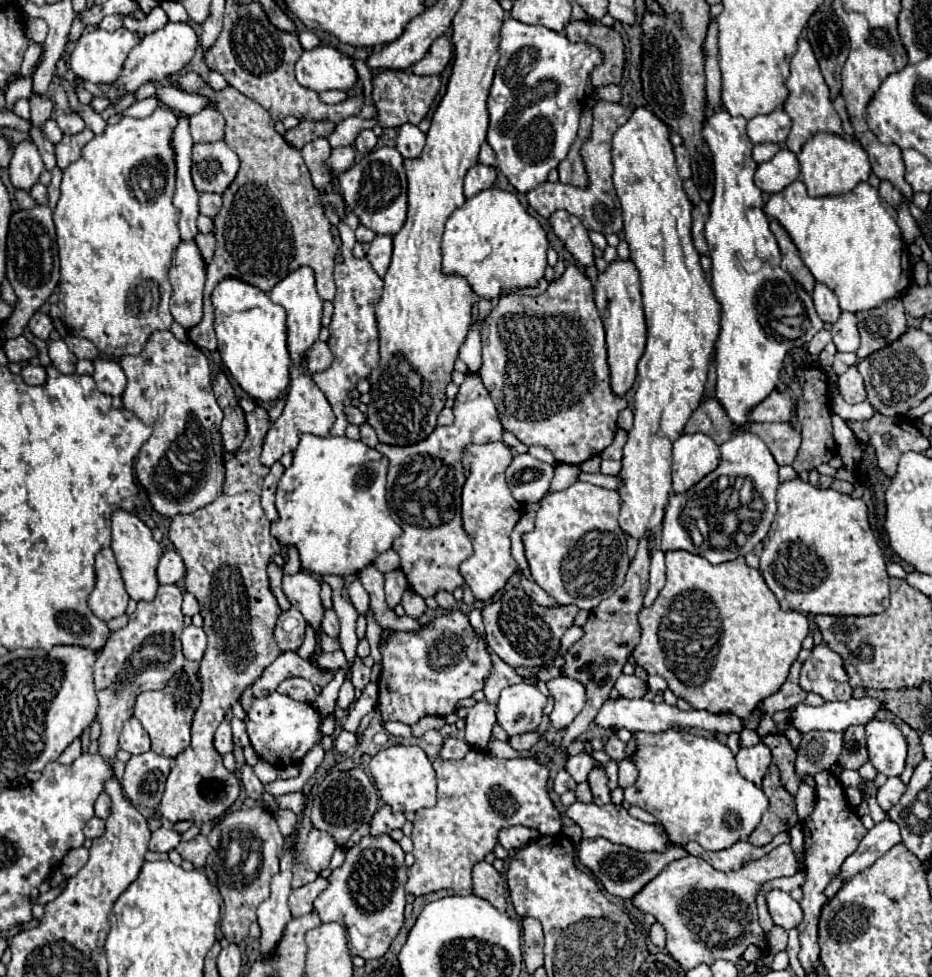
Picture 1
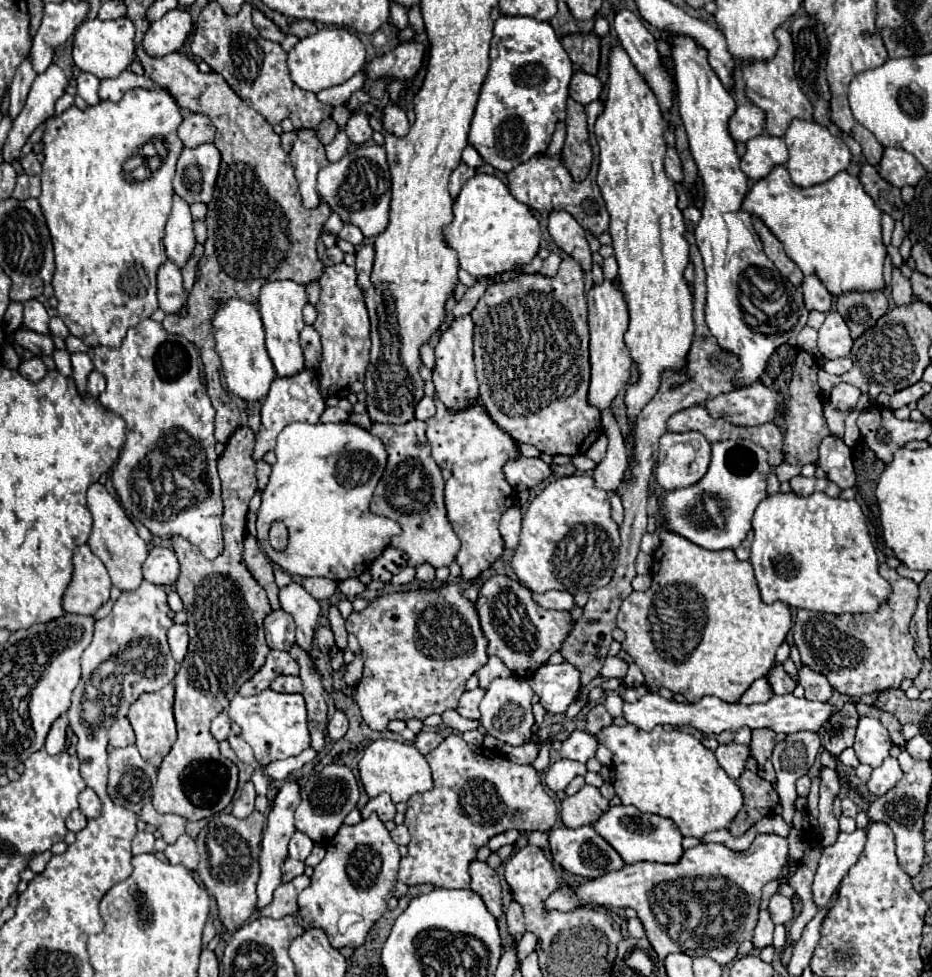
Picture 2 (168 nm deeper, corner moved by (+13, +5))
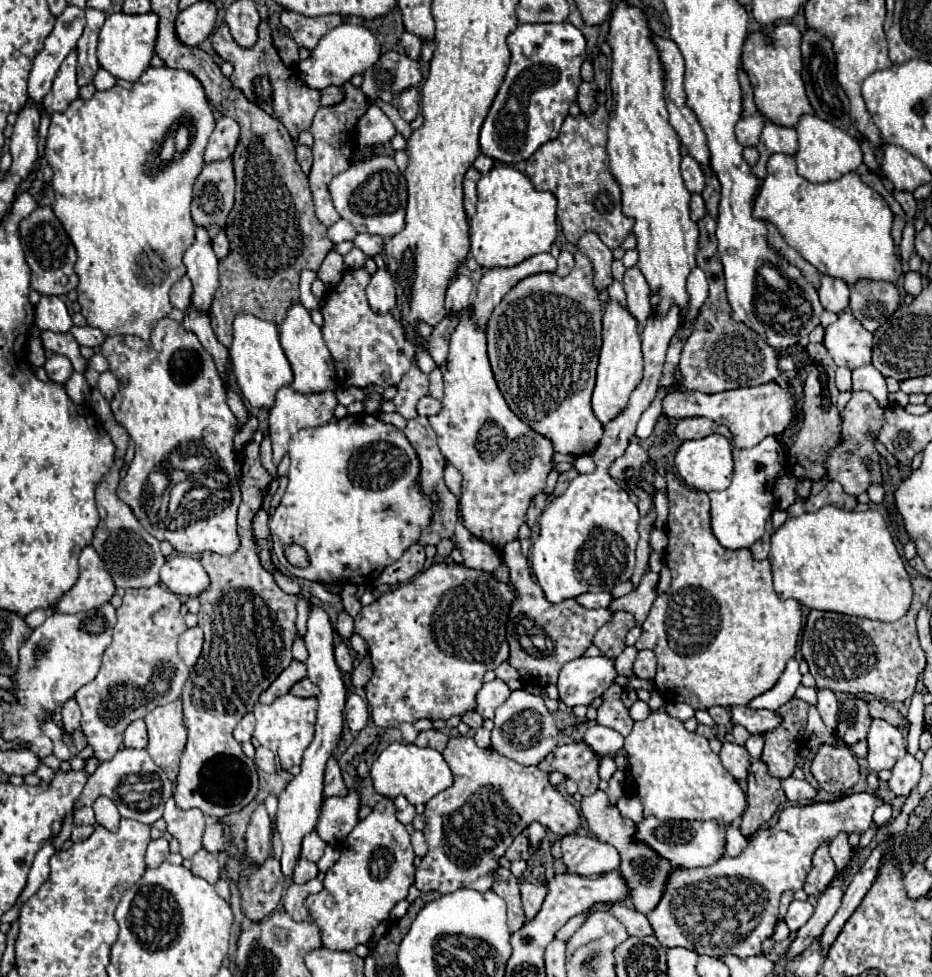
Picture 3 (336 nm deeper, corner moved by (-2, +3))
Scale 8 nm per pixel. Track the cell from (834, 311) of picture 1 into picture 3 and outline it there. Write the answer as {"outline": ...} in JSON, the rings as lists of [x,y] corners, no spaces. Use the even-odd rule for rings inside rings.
{"outline":[[[822,275],[822,285],[818,289],[818,295],[820,295],[820,303],[824,309],[828,309],[832,313],[840,313],[848,307],[850,289],[842,279]]]}

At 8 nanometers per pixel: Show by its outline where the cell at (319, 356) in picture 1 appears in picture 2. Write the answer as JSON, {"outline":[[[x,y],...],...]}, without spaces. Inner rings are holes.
{"outline":[[[307,325],[299,335],[299,343],[305,357],[305,369],[317,371],[317,365],[321,361],[321,341],[317,337],[317,331],[311,325]]]}

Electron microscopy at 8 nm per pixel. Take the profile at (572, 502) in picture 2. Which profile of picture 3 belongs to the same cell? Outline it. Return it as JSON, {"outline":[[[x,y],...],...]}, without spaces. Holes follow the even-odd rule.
{"outline":[[[652,293],[650,295],[652,313],[648,317],[646,327],[640,333],[642,355],[644,355],[644,379],[634,389],[626,409],[616,419],[612,419],[610,423],[604,425],[604,435],[598,441],[596,449],[590,453],[590,457],[596,463],[596,471],[586,473],[586,475],[578,475],[560,497],[554,497],[546,505],[544,513],[540,515],[540,535],[534,541],[534,545],[532,545],[532,559],[530,561],[532,561],[534,575],[538,579],[538,585],[542,587],[542,591],[546,593],[546,599],[550,603],[562,603],[562,601],[574,599],[574,597],[578,597],[582,593],[612,591],[616,585],[620,585],[620,583],[624,583],[624,581],[628,581],[632,577],[634,563],[636,563],[634,551],[636,551],[636,543],[638,543],[638,521],[640,521],[640,515],[638,515],[638,507],[630,501],[628,491],[616,479],[612,479],[608,475],[608,469],[610,469],[610,465],[612,465],[612,461],[616,457],[624,455],[624,451],[628,447],[628,441],[630,441],[630,437],[636,431],[636,423],[638,423],[640,415],[654,401],[656,391],[658,391],[658,381],[660,381],[660,375],[662,375],[662,367],[664,367],[664,359],[666,359],[668,343],[670,343],[672,335],[680,329],[680,307],[672,305],[666,315],[660,315],[658,313],[658,303],[660,303],[660,297],[656,293]]]}

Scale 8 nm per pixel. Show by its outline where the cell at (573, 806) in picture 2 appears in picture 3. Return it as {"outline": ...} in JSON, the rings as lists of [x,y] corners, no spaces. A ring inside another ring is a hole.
{"outline":[[[596,791],[594,795],[590,797],[582,797],[580,801],[580,811],[588,823],[588,829],[592,833],[596,833],[596,837],[602,841],[602,843],[608,843],[612,847],[618,849],[620,853],[620,865],[618,865],[618,873],[620,877],[626,881],[628,889],[630,889],[630,899],[636,907],[636,911],[648,915],[652,909],[656,909],[656,905],[660,903],[662,895],[664,895],[664,885],[670,877],[672,871],[680,869],[680,867],[674,867],[668,859],[660,857],[652,847],[648,847],[646,843],[642,841],[636,841],[634,835],[636,835],[636,823],[630,821],[630,819],[624,819],[620,817],[618,809],[614,805],[608,803],[608,795],[604,791]]]}

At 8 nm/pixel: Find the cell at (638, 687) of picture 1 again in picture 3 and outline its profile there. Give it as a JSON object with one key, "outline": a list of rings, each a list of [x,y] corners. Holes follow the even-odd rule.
{"outline":[[[650,649],[638,651],[636,663],[634,663],[634,673],[640,679],[648,679],[648,681],[654,679],[654,675],[656,675],[656,655],[654,655],[654,651],[650,651]]]}

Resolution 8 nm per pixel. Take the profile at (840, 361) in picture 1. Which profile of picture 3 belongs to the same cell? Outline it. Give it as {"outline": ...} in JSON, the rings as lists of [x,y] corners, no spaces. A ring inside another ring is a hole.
{"outline":[[[874,365],[858,367],[856,371],[852,371],[852,391],[870,391],[882,407],[888,407],[886,381]]]}

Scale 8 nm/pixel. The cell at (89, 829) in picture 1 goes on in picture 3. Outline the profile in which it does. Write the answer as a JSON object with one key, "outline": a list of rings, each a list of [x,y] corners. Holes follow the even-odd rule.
{"outline":[[[80,807],[80,809],[74,813],[74,825],[96,825],[92,807]]]}

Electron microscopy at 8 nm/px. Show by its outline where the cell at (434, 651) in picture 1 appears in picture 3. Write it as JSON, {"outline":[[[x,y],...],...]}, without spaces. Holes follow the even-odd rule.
{"outline":[[[434,563],[432,567],[424,569],[422,573],[418,573],[412,581],[400,585],[394,591],[382,593],[372,605],[366,605],[360,609],[360,613],[354,619],[354,633],[358,633],[366,645],[368,645],[368,657],[372,661],[374,667],[374,675],[372,679],[366,683],[364,691],[366,691],[366,699],[368,699],[368,709],[370,709],[370,717],[378,727],[398,727],[400,723],[408,721],[414,723],[418,719],[450,719],[452,715],[464,715],[466,711],[476,707],[476,693],[482,687],[482,677],[486,671],[496,669],[502,661],[508,659],[508,641],[506,641],[506,621],[508,621],[508,611],[512,601],[516,599],[514,587],[512,583],[502,583],[498,581],[492,573],[488,571],[480,571],[480,569],[470,569],[466,565],[458,565],[458,563]]]}

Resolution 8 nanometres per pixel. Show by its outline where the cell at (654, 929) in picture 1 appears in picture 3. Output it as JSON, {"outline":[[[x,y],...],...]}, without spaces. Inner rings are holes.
{"outline":[[[614,903],[610,907],[610,913],[626,927],[626,931],[630,935],[636,935],[636,937],[646,937],[646,935],[652,935],[652,927],[648,923],[648,917],[638,913],[636,909],[628,909],[624,907],[622,903]]]}

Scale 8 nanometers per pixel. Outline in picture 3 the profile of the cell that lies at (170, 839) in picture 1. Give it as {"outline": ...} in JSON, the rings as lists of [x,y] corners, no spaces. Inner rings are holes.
{"outline":[[[164,837],[150,841],[148,851],[146,851],[146,867],[158,867],[168,859],[170,851],[168,851],[168,841]]]}

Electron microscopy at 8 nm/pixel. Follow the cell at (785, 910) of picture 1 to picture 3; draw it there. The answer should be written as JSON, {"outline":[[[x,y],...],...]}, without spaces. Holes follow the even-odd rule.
{"outline":[[[792,901],[784,919],[790,931],[798,931],[812,917],[812,913],[814,913],[814,907],[808,901]]]}

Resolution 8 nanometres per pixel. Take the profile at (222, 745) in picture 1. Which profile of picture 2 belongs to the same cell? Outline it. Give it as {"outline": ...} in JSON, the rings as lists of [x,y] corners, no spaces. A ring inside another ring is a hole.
{"outline":[[[225,711],[219,713],[219,715],[213,719],[213,723],[211,723],[211,735],[213,735],[217,741],[227,739],[227,735],[229,735],[229,725],[231,725],[231,719],[227,717],[227,713],[225,713]]]}

